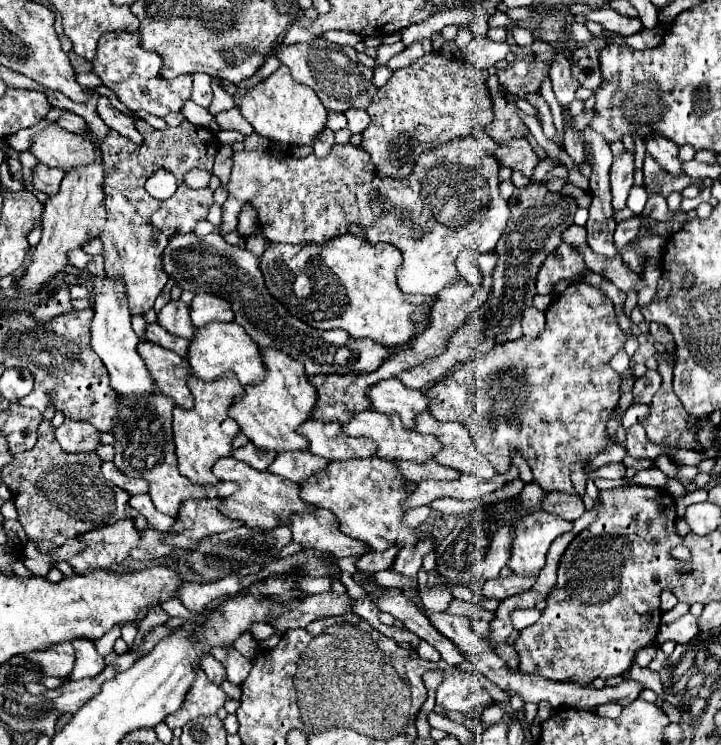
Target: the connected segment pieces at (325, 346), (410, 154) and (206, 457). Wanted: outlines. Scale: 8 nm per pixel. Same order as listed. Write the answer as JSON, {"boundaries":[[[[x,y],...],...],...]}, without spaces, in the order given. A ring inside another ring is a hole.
{"boundaries":[[[[195,233],[171,235],[161,259],[165,273],[175,281],[175,285],[191,293],[213,293],[227,299],[233,305],[235,321],[247,331],[247,335],[251,335],[251,339],[255,339],[259,347],[273,347],[287,353],[291,359],[301,361],[309,377],[319,373],[369,373],[379,369],[391,351],[397,351],[397,347],[379,347],[367,337],[357,339],[343,329],[319,331],[307,327],[307,323],[293,317],[277,299],[271,297],[259,271],[259,259],[243,245],[229,245],[219,233],[209,233],[205,237],[197,237]]],[[[429,53],[415,65],[397,69],[377,91],[375,101],[367,109],[371,125],[363,131],[361,149],[371,155],[375,173],[381,179],[407,179],[423,151],[431,151],[451,139],[471,137],[477,125],[489,127],[493,109],[487,77],[487,69],[459,65],[439,53]]],[[[227,375],[219,383],[203,383],[197,377],[189,379],[189,389],[195,397],[195,407],[191,411],[175,407],[173,409],[173,435],[177,447],[177,461],[181,475],[189,477],[197,485],[217,485],[219,479],[213,475],[211,467],[221,457],[231,457],[233,439],[241,433],[239,423],[229,417],[231,405],[245,395],[245,387]]]]}

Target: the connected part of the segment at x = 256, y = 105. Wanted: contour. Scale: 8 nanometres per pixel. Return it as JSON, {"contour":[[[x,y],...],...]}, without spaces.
{"contour":[[[281,65],[263,83],[251,87],[251,91],[245,91],[239,99],[239,111],[253,125],[255,133],[277,143],[313,145],[321,131],[327,129],[327,109],[311,87],[293,81],[285,65]]]}

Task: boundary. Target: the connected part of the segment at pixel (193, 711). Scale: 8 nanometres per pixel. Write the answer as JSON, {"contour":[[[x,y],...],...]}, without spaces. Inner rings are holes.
{"contour":[[[199,671],[191,691],[187,693],[187,703],[183,703],[183,711],[169,715],[165,719],[165,723],[171,729],[175,729],[175,727],[183,727],[183,723],[187,723],[195,717],[217,715],[217,711],[227,703],[227,699],[229,699],[227,693],[221,687],[209,683],[207,675],[203,671]]]}

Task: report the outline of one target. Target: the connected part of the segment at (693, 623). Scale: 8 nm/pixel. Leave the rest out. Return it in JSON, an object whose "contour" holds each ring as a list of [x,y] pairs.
{"contour":[[[687,613],[681,619],[673,621],[671,625],[661,625],[661,629],[659,629],[659,643],[665,643],[665,641],[689,643],[691,639],[697,637],[697,633],[699,633],[697,617]]]}

